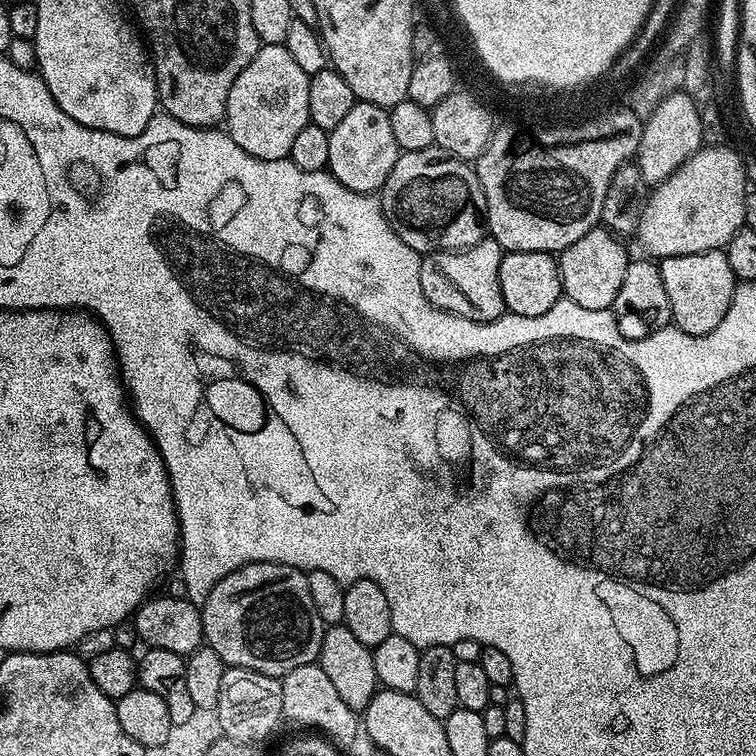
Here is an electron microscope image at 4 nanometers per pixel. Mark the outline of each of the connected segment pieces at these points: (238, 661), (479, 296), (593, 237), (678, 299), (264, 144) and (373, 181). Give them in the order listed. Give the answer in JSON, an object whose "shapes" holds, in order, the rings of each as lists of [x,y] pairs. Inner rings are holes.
{"shapes":[[[[278,562],[242,565],[210,590],[200,617],[207,647],[213,648],[227,667],[283,678],[294,666],[319,661],[326,625],[314,610],[307,575],[294,566]]],[[[485,238],[469,248],[454,252],[430,252],[420,261],[422,294],[443,312],[452,312],[462,318],[490,322],[505,315],[502,286],[498,282],[498,270],[504,252],[498,241]]],[[[603,226],[590,230],[590,234],[582,234],[574,246],[559,253],[560,281],[564,287],[563,295],[569,300],[578,302],[585,310],[609,310],[614,298],[618,298],[618,289],[622,287],[622,277],[626,275],[626,266],[630,253],[624,249],[621,237],[609,232]]],[[[724,251],[666,256],[659,261],[659,266],[666,294],[670,297],[672,324],[686,334],[710,334],[710,330],[714,330],[718,322],[726,318],[726,310],[730,310],[730,302],[738,283]]],[[[261,44],[258,54],[246,62],[242,74],[234,78],[226,98],[224,120],[228,137],[246,154],[259,160],[286,160],[290,145],[302,126],[310,123],[309,73],[294,62],[290,50],[283,44]]],[[[361,100],[352,107],[350,114],[346,114],[346,118],[342,118],[342,122],[338,122],[338,126],[334,126],[328,137],[330,158],[327,171],[331,172],[332,177],[342,182],[346,190],[365,194],[379,193],[401,154],[398,142],[394,142],[394,129],[390,127],[388,109]]]]}

